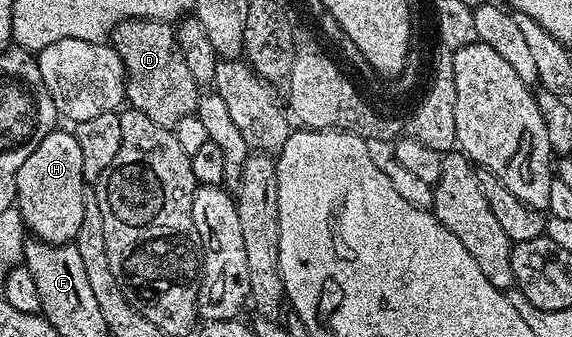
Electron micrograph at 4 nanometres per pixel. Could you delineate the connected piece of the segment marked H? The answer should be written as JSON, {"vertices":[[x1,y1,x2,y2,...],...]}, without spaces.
{"vertices":[[57,129,42,137,38,149,26,157,22,169,16,174,16,202,24,226,35,238,44,243,72,243,78,229,82,229,86,184,82,177,82,148,78,146,75,134,71,130]]}

